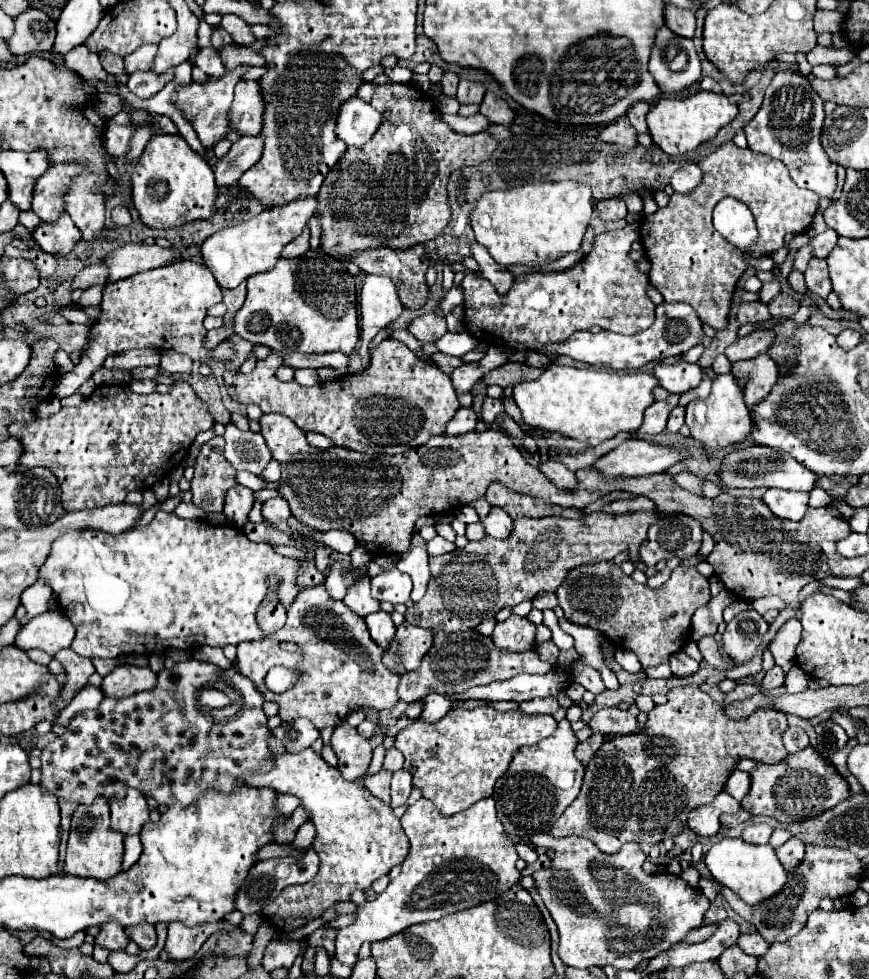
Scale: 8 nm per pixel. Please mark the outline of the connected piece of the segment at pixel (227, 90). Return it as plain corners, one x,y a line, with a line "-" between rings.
237,66
237,70
225,70
223,76
211,78
207,76
205,82
191,82
185,86
177,86
177,94
173,96
173,104
181,110
183,118
193,126
197,132
197,138
205,148
213,148
219,140
231,132
231,122
229,122
229,110
231,110
231,98
233,98
233,88
235,84
243,78
247,72
247,66

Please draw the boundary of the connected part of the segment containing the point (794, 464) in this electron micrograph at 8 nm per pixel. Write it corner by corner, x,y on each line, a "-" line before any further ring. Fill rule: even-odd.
749,446
743,450
731,452
723,460
721,468
721,484
727,488
781,488
781,490
799,490
811,492
815,488
815,476
793,456
783,454
781,450
771,450
769,446

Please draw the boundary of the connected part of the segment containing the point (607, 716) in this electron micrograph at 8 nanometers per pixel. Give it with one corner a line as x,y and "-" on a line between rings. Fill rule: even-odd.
603,708
591,718
589,728
591,732
599,732
603,736
625,736
637,732
637,718
627,710

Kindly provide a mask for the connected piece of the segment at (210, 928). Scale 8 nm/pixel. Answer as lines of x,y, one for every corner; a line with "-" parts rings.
225,921
201,924
197,928
187,928
181,922
173,922
173,924
169,924
169,936
167,936
167,942
165,942
165,952
169,954
169,960
173,960
173,962
189,960
199,952
203,942
215,930
229,931
236,927
225,923

